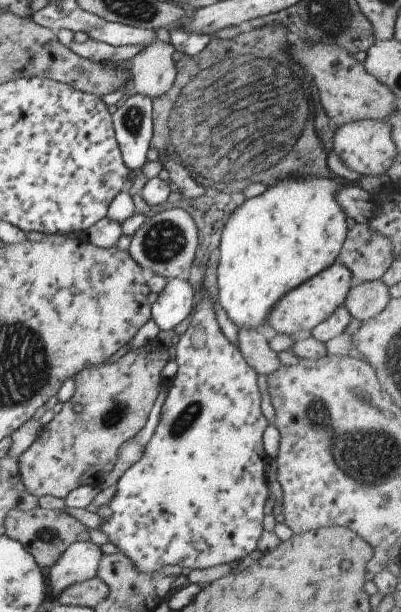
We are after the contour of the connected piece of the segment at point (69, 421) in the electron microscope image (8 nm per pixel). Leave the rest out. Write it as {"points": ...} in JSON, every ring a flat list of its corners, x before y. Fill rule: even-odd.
{"points":[[156,338,143,346,131,349,112,363,103,363,83,368,73,376,74,392,61,410,44,426,31,445,17,456,17,472,23,488,33,497,56,496,64,498,80,486,98,486,104,474,109,472,128,443,143,428,147,414,157,398,161,384,164,383,161,370,169,360,167,348]]}

